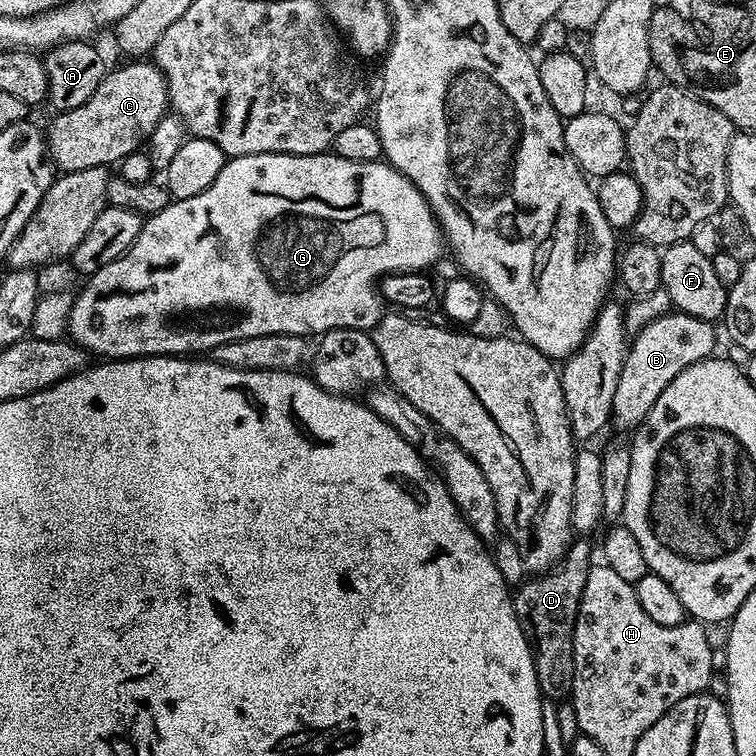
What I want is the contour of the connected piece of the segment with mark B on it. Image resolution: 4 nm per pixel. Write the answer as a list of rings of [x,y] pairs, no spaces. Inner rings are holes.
[[[669,310],[635,333],[618,378],[618,390],[614,390],[611,423],[629,430],[639,428],[646,414],[650,414],[654,402],[658,402],[662,390],[666,390],[682,370],[694,362],[709,359],[715,353],[712,351],[716,348],[716,332],[712,328],[715,328],[713,321]]]

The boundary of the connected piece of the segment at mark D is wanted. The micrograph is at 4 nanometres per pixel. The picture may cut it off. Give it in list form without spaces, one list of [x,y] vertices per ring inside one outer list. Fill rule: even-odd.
[[[576,538],[569,543],[568,553],[550,572],[533,575],[515,589],[512,605],[518,622],[532,647],[534,670],[538,674],[540,694],[548,702],[564,702],[571,697],[574,682],[574,626],[580,613],[582,590],[592,548],[587,539]]]

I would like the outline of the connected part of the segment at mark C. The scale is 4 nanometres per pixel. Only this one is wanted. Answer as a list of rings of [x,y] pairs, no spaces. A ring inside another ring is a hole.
[[[152,62],[124,63],[128,64],[105,71],[98,90],[82,106],[53,115],[52,125],[46,128],[46,143],[53,165],[61,173],[119,165],[131,152],[145,147],[148,136],[165,116],[168,87],[160,69]]]

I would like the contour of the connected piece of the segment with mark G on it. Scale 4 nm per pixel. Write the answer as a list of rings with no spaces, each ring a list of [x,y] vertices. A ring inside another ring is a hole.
[[[267,152],[266,154],[254,154],[253,156],[234,156],[225,163],[224,169],[218,174],[218,178],[214,178],[214,182],[210,186],[206,186],[206,190],[202,190],[202,194],[194,194],[194,198],[182,198],[181,200],[172,200],[162,210],[158,210],[158,214],[147,217],[141,223],[140,233],[138,238],[128,249],[119,256],[114,262],[110,262],[106,266],[102,266],[102,270],[98,270],[92,276],[87,277],[83,281],[84,289],[80,293],[75,293],[72,301],[72,309],[68,315],[68,326],[66,329],[67,335],[70,337],[73,344],[84,349],[85,352],[96,358],[111,358],[114,360],[130,360],[138,356],[183,356],[189,354],[208,354],[213,348],[222,346],[226,342],[234,342],[242,338],[258,338],[258,334],[294,334],[295,336],[303,336],[305,338],[319,338],[325,332],[330,330],[338,330],[339,328],[357,328],[363,332],[375,328],[379,322],[382,309],[382,292],[378,287],[378,282],[383,281],[384,277],[391,276],[392,273],[401,272],[419,272],[428,270],[432,263],[439,258],[440,255],[446,252],[446,241],[444,233],[440,231],[440,224],[432,215],[432,208],[426,202],[426,198],[418,190],[418,186],[414,186],[414,182],[410,182],[410,178],[406,178],[398,169],[393,168],[387,162],[375,160],[374,162],[350,162],[346,158],[335,154],[321,154],[319,156],[291,156],[285,152]]]

